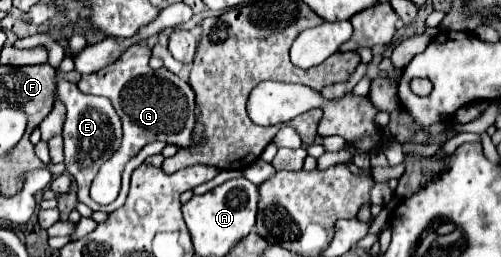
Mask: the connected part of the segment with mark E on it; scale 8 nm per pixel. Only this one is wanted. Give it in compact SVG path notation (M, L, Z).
M57 80L57 92L55 92L63 104L67 106L67 120L65 120L65 126L63 126L63 140L65 140L65 166L67 166L67 172L75 178L79 190L77 190L77 196L79 196L79 202L85 202L87 206L91 206L93 210L105 210L105 212L113 212L117 208L123 206L125 198L127 198L127 192L129 192L129 178L131 178L131 172L133 168L137 168L139 164L145 162L145 158L153 156L153 154L159 154L163 148L165 148L165 142L151 142L151 144L145 144L139 154L127 164L127 168L123 170L123 188L117 196L115 202L107 204L107 206L101 206L97 204L91 196L89 196L89 186L93 182L93 176L97 174L97 170L101 168L101 164L111 158L111 154L119 148L119 142L121 142L121 122L119 122L119 116L115 112L115 108L111 106L111 102L107 102L107 98L103 96L89 96L89 94L83 94L77 84L71 84L67 80Z

